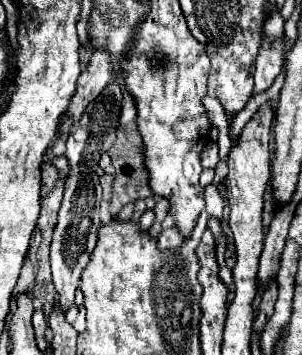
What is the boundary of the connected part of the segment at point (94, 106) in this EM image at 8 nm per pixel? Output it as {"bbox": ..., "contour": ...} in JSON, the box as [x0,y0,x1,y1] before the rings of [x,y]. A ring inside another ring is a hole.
{"bbox":[50,83,122,313],"contour":[[[108,83],[102,97],[94,99],[86,107],[86,113],[78,123],[72,125],[68,135],[66,157],[70,163],[70,175],[66,177],[64,199],[58,211],[58,225],[54,227],[54,237],[50,247],[52,279],[58,293],[58,307],[64,313],[68,313],[68,309],[74,305],[74,295],[76,289],[80,287],[80,275],[88,265],[90,253],[96,245],[96,231],[100,227],[100,199],[102,199],[102,187],[98,183],[96,167],[100,155],[108,151],[110,145],[116,141],[120,105],[122,105],[122,87],[118,83]]]}

